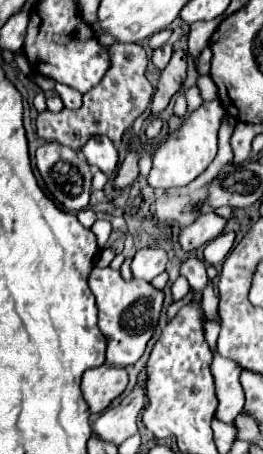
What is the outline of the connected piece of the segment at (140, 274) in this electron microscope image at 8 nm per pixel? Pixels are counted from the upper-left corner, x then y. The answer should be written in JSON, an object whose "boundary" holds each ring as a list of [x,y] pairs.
{"boundary":[[[144,248],[144,250],[138,250],[134,260],[132,260],[132,274],[134,278],[140,278],[140,280],[154,280],[158,274],[164,272],[164,266],[166,266],[166,252],[162,248]]]}

